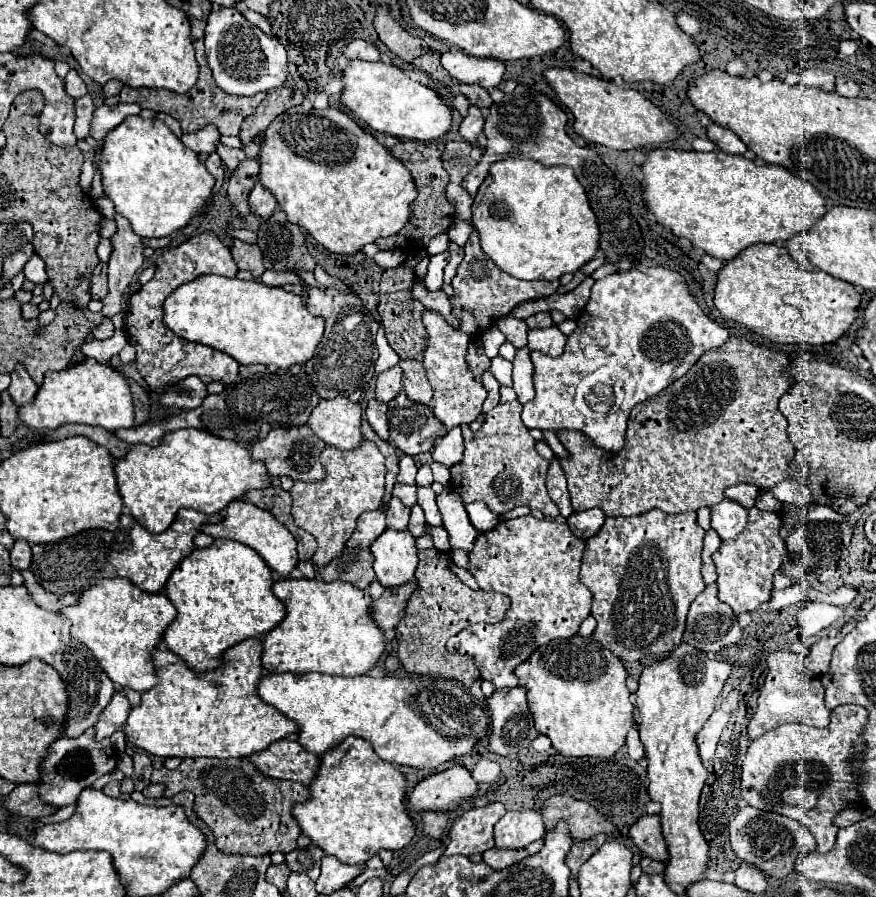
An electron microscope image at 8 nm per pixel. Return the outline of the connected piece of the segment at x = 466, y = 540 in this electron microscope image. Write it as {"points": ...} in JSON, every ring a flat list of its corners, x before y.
{"points":[[445,489,437,497,437,507,443,517,443,527,449,533,449,541,453,549,463,549,469,553,475,545,479,531,471,525,465,505,459,501,459,495,453,489]]}

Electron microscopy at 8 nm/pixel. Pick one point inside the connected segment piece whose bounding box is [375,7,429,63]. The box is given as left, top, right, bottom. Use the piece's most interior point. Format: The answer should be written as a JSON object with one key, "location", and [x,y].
{"location":[403,44]}

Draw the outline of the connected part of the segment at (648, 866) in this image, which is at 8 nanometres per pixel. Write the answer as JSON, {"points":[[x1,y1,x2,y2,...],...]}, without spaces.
{"points":[[643,857,639,865,641,865,643,873,647,873,647,875,657,875,657,873,663,873,663,867,665,867,661,861,655,861,655,859,651,859,651,857]]}

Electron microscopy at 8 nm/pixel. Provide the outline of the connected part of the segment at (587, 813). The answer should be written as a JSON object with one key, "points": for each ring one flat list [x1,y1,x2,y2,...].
{"points":[[553,795,541,807,545,831,553,831,559,821,567,821,573,841,585,841,597,833,611,833,613,823,609,823,597,809,585,801,577,801,565,795]]}

